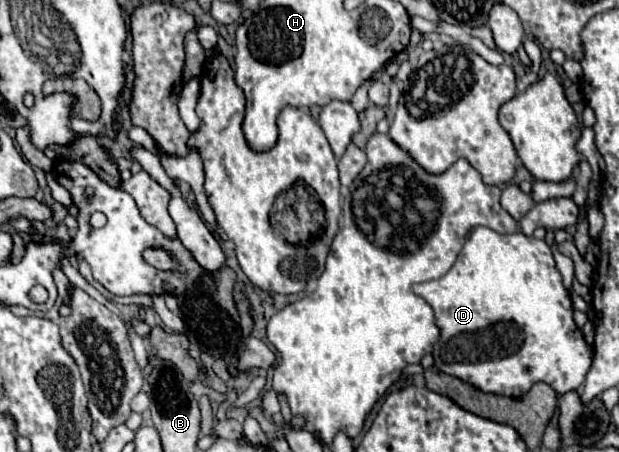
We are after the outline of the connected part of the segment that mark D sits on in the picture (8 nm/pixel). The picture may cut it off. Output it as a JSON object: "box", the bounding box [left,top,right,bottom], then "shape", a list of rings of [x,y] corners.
{"box":[413,227,593,397],"shape":[[[475,227],[453,267],[441,279],[413,285],[413,291],[435,311],[439,341],[433,345],[433,359],[443,373],[459,377],[485,393],[509,397],[527,393],[539,381],[549,383],[557,395],[577,391],[585,383],[593,365],[593,349],[573,321],[571,297],[563,287],[551,247],[545,241],[523,233],[501,235],[487,227]]]}

